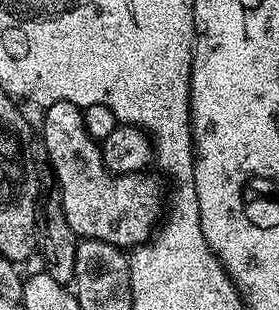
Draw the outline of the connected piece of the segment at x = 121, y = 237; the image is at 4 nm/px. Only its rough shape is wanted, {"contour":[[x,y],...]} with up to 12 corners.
{"contour":[[48,105],[41,136],[67,226],[122,250],[148,245],[160,182],[114,176],[84,111]]}

